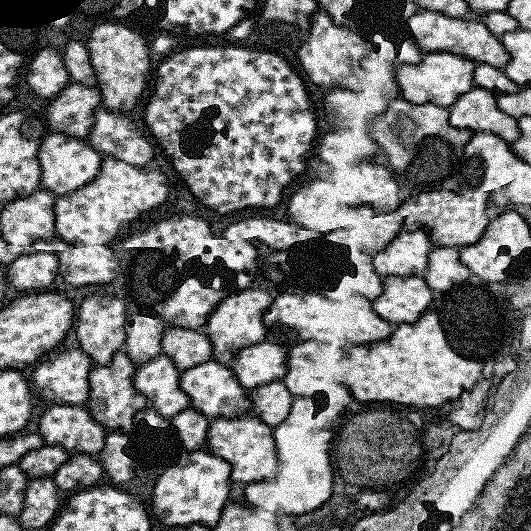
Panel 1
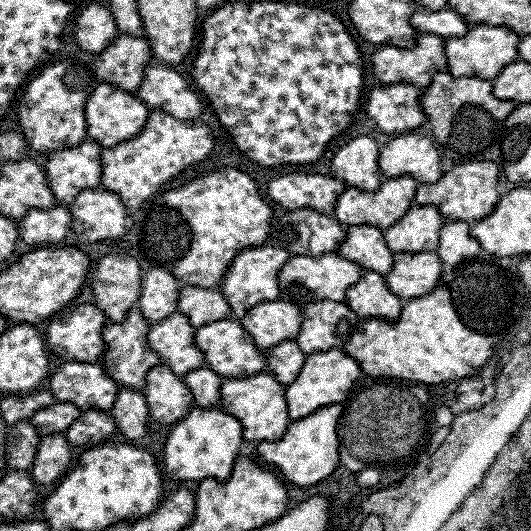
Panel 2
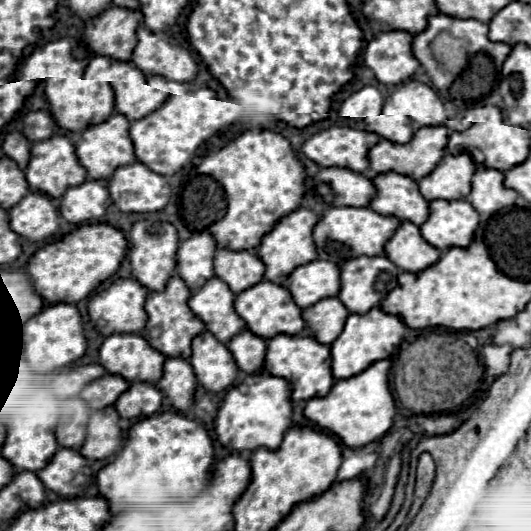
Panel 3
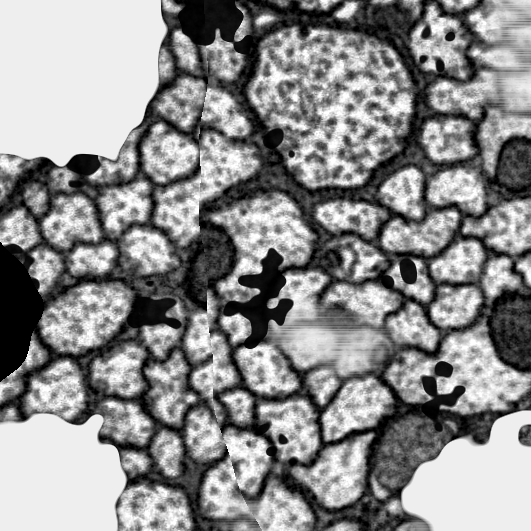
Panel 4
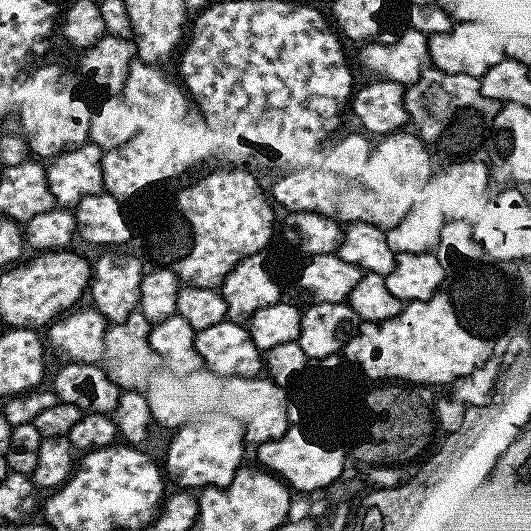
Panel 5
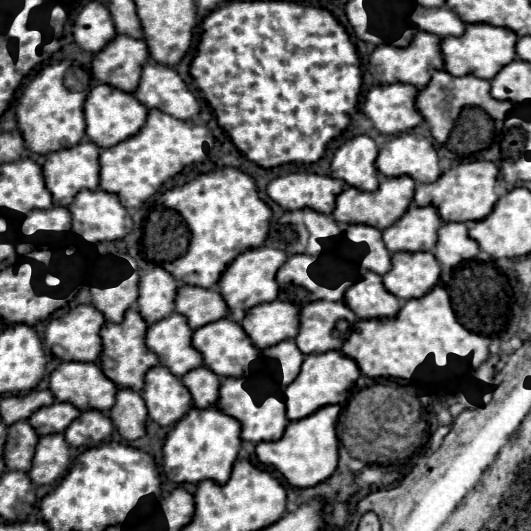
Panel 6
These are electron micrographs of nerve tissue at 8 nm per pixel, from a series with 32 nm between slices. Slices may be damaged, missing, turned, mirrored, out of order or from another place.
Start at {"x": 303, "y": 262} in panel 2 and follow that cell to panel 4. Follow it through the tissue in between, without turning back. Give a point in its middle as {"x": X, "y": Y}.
{"x": 344, "y": 306}

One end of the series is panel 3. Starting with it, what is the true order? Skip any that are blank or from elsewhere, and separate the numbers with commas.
3, 5, 1, 6, 2, 4

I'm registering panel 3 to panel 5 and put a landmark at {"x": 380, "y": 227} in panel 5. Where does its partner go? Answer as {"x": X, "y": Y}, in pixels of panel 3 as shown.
{"x": 413, "y": 176}

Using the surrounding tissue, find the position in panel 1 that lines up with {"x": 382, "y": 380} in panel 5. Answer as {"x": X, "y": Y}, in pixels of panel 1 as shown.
{"x": 370, "y": 404}

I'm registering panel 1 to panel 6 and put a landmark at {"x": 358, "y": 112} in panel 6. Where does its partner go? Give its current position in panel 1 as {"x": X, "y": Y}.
{"x": 315, "y": 157}

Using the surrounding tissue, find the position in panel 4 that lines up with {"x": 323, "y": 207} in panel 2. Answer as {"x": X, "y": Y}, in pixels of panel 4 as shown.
{"x": 366, "y": 234}

